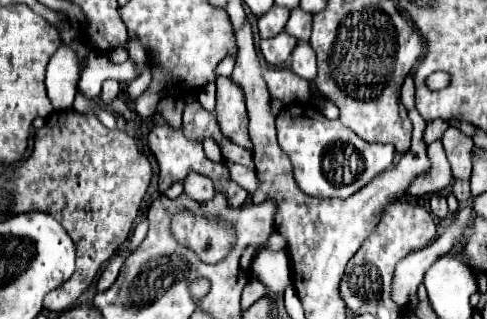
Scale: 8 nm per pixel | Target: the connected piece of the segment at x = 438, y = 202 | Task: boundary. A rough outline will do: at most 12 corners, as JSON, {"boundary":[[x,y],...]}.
{"boundary":[[443,193],[431,195],[431,213],[447,217],[447,199]]}

